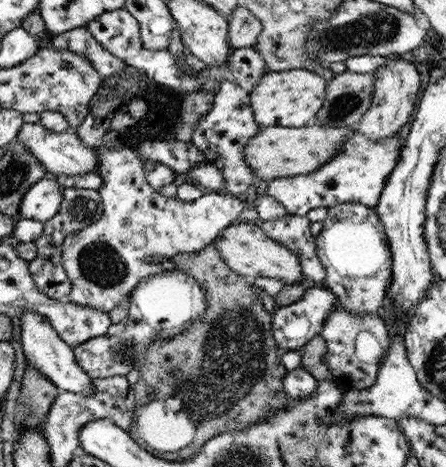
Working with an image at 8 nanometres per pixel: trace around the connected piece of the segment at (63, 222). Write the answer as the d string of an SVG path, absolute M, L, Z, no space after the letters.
M61 188L61 191L62 202L60 202L58 212L43 223L40 236L33 242L36 247L36 256L26 263L28 263L28 270L32 275L32 281L36 283L39 292L52 300L66 303L66 297L70 290L70 279L68 279L60 262L60 243L68 235L93 223L102 214L102 207L100 195L95 190Z

